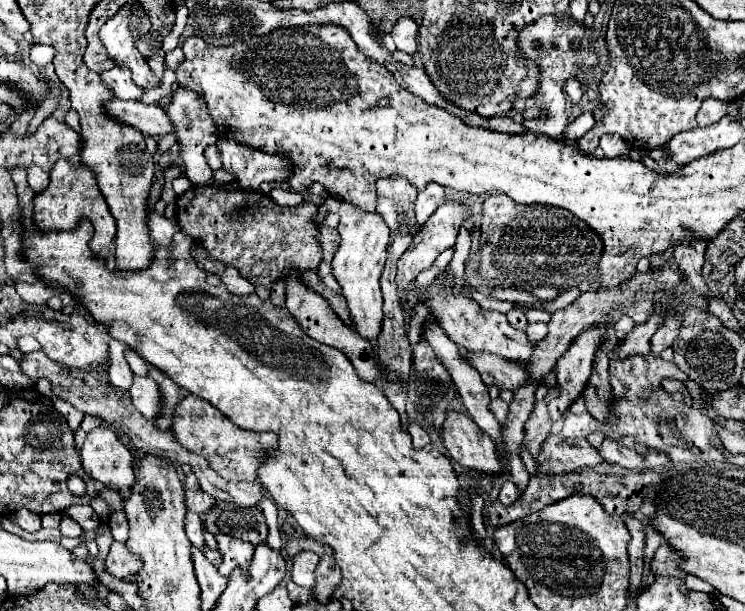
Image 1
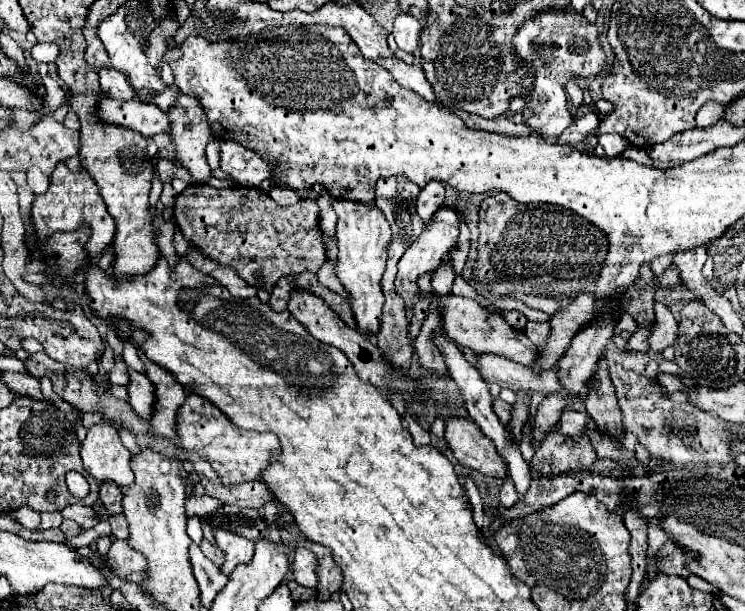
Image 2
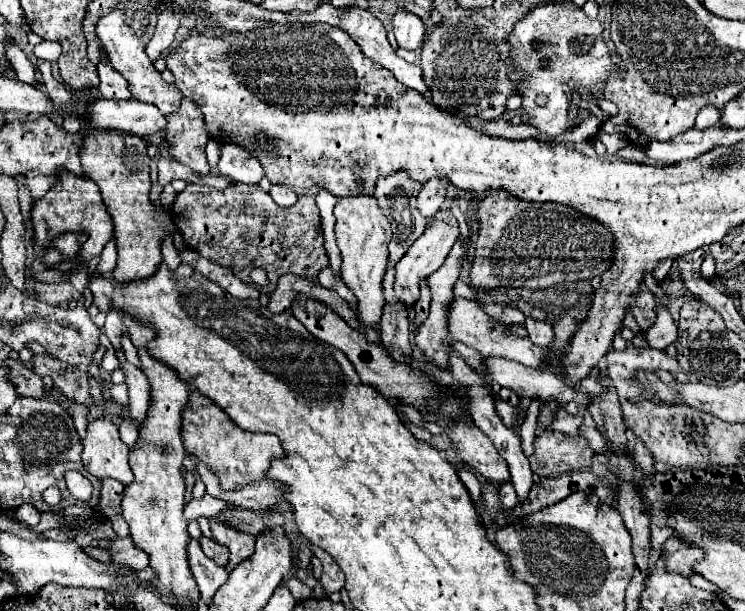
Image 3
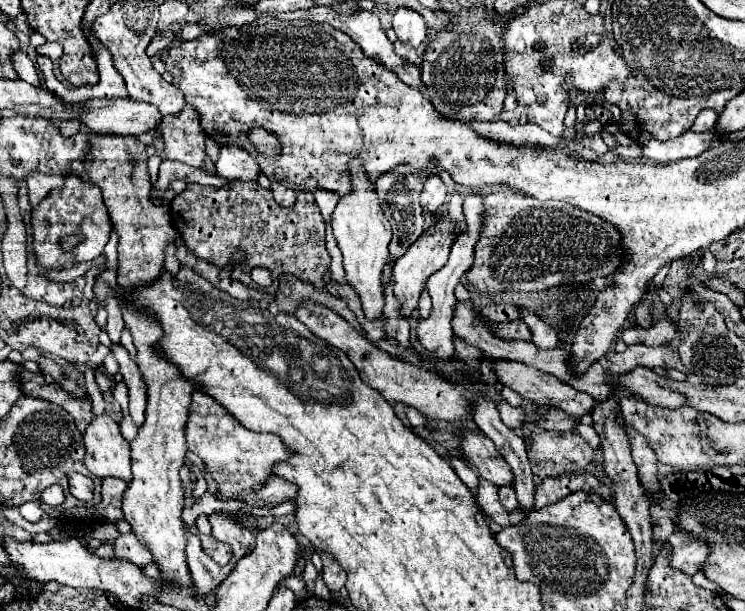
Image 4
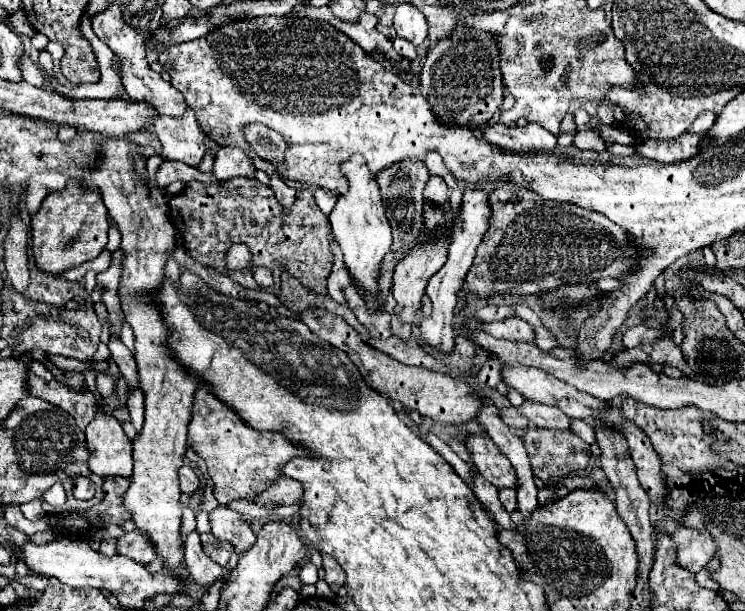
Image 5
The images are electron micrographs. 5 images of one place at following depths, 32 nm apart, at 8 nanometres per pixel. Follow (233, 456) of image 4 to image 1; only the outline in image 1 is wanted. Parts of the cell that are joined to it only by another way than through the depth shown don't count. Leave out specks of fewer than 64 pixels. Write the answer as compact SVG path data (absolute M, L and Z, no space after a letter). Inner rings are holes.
M188 394L174 410L174 422L172 422L174 438L188 450L204 456L204 460L210 464L212 470L216 470L224 480L250 480L254 482L258 478L258 468L264 464L268 450L274 450L278 446L278 438L272 432L250 432L236 428L218 408L214 408L210 402Z

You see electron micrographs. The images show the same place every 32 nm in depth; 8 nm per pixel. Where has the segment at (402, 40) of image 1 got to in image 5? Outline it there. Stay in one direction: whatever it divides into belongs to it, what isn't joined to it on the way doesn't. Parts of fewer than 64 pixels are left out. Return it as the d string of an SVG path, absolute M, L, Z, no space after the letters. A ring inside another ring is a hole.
M402 2L394 14L394 28L398 36L410 40L414 46L422 46L428 36L426 16L410 2Z

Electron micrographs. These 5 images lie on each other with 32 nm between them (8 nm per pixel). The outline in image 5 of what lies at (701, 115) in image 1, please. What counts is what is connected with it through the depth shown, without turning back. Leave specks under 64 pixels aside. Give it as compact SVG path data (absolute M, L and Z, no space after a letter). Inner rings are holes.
M702 114L702 116L698 116L696 120L694 120L694 124L686 130L686 132L692 132L692 134L704 134L706 130L710 130L710 126L714 124L714 120L716 120L716 114Z

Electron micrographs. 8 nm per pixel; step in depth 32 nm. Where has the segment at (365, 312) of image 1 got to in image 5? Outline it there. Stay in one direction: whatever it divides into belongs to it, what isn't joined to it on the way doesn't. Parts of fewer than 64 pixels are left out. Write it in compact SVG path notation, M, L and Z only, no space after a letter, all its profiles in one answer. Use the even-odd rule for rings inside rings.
M352 156L350 160L342 162L340 172L348 180L348 192L338 198L338 202L330 214L332 232L334 232L334 238L340 246L340 250L344 252L344 264L346 264L350 276L354 280L358 280L362 284L362 288L366 290L366 294L364 294L366 306L370 310L378 310L380 306L370 302L368 298L376 296L376 292L378 292L378 284L376 284L378 266L392 244L390 222L386 218L386 208L384 208L384 202L380 196L376 176L366 166L366 160L362 156Z

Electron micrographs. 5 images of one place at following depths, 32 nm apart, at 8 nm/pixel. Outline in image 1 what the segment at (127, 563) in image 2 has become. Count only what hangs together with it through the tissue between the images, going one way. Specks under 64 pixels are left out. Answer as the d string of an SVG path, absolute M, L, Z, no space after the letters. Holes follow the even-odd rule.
M112 542L112 548L106 556L106 570L116 578L128 578L144 566L144 560L138 554L132 554L124 542Z

